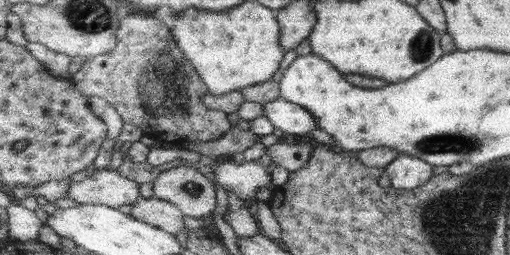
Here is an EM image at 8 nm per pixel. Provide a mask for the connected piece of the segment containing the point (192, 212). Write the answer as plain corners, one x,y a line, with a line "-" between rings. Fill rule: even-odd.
180,165
164,170
152,183
153,197
172,202
191,218
207,217
216,209
216,187
206,175
202,175
196,168

